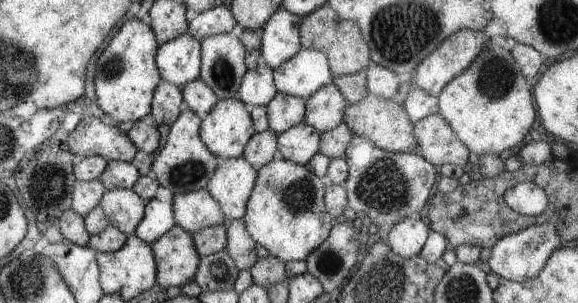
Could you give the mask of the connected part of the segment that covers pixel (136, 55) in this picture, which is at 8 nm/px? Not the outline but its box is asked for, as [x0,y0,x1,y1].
[94,19,162,124]

